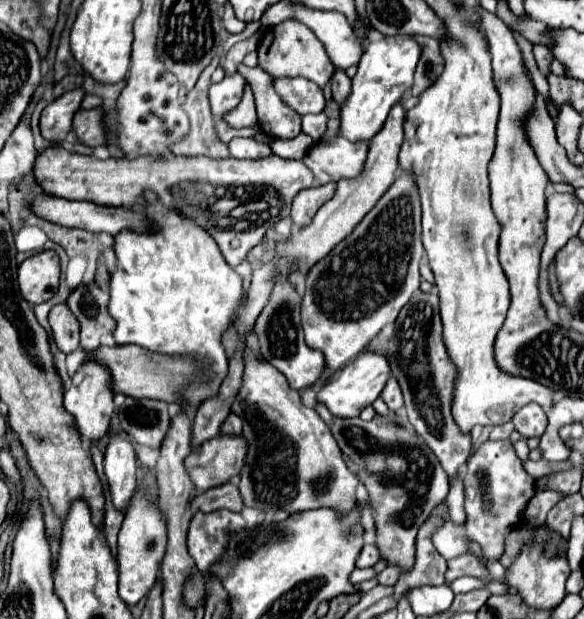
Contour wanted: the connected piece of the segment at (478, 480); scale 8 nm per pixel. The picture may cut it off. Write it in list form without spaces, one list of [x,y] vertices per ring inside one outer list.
[[[488,440],[466,462],[464,494],[464,506],[468,514],[466,526],[446,522],[444,528],[434,534],[432,542],[446,560],[466,554],[468,544],[476,542],[482,548],[480,562],[486,566],[486,560],[498,560],[504,554],[506,536],[520,524],[526,502],[530,502],[530,498],[536,494],[534,478],[524,470],[522,460],[516,456],[514,444],[510,440]]]

